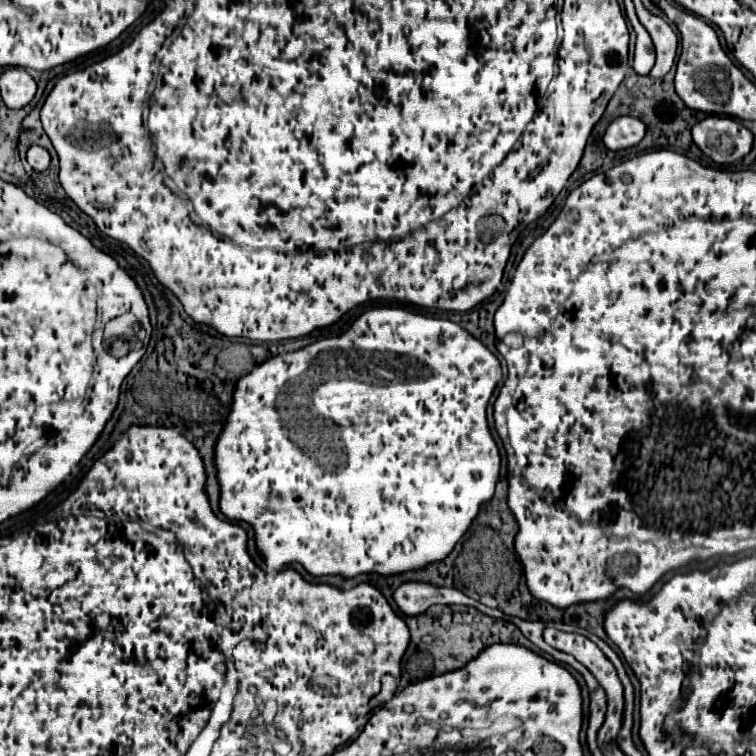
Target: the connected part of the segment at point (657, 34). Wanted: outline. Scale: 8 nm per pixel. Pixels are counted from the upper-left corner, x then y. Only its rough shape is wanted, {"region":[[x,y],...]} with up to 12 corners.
{"region":[[635,7],[657,61],[649,77],[665,77],[677,57],[677,32],[645,7]]}

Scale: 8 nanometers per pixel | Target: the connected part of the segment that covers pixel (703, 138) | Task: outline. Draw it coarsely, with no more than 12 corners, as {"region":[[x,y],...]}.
{"region":[[731,117],[693,127],[695,145],[719,165],[745,157],[753,135]]}

